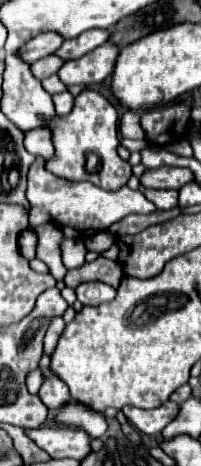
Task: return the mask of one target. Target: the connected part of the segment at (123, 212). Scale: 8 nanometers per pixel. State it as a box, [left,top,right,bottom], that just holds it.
[25,156,157,240]

